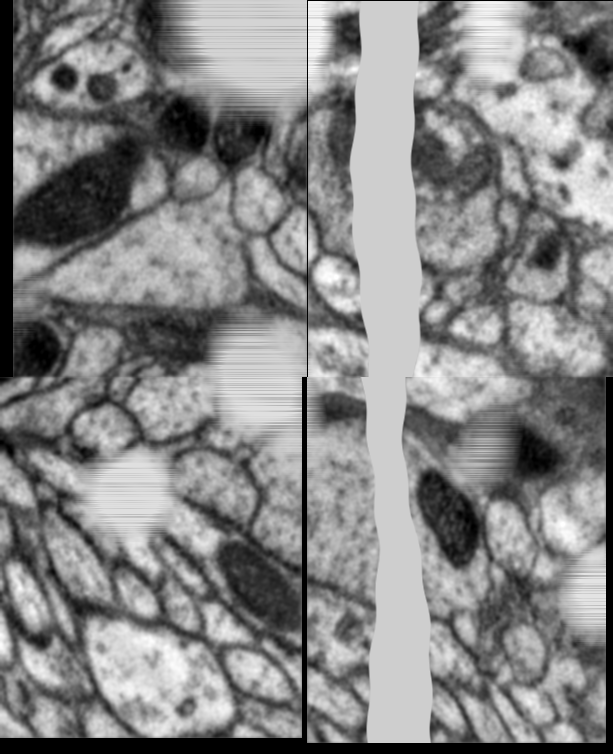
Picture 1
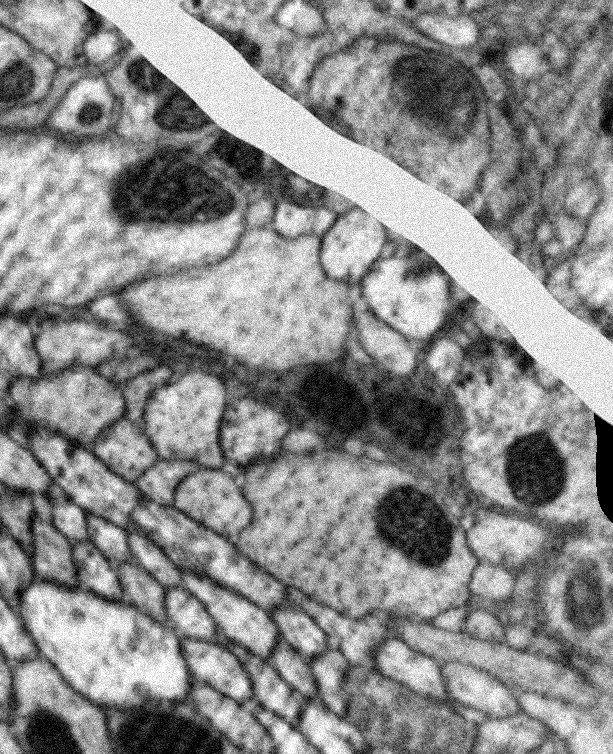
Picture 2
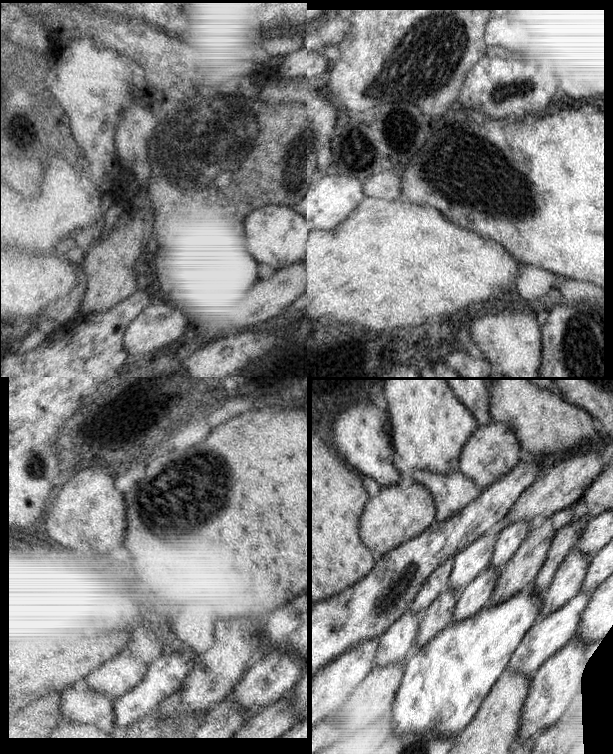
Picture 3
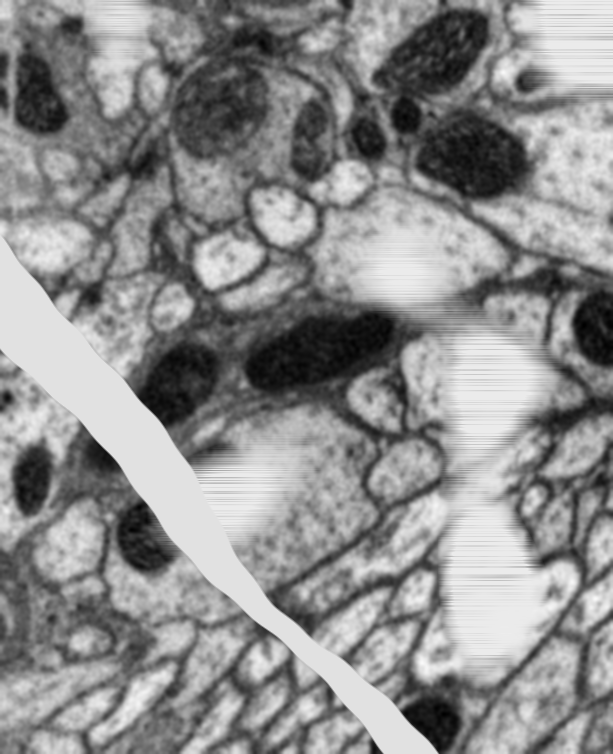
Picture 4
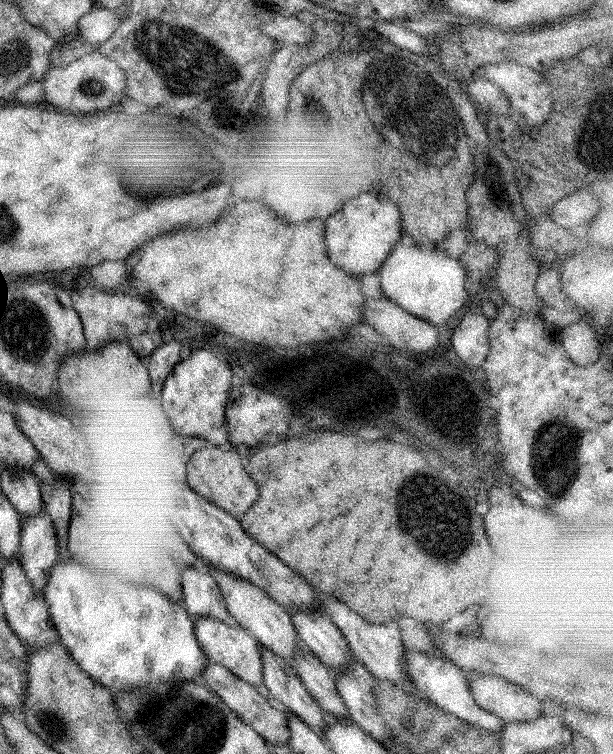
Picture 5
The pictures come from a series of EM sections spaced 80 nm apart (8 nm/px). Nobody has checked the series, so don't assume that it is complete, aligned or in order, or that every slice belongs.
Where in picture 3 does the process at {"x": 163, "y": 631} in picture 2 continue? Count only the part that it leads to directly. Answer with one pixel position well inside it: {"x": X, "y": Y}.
{"x": 447, "y": 683}

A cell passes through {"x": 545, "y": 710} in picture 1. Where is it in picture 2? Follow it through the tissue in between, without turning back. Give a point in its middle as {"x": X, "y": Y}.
{"x": 469, "y": 687}

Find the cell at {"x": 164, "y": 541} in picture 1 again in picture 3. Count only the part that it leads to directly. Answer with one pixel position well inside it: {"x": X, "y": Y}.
{"x": 438, "y": 580}

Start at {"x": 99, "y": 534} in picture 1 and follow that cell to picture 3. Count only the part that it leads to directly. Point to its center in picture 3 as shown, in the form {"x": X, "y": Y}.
{"x": 510, "y": 539}

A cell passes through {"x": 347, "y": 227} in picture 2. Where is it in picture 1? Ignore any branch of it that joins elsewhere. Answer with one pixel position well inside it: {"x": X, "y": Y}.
{"x": 300, "y": 243}

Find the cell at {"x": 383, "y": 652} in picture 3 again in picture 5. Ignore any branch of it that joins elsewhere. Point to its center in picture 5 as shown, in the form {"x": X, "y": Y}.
{"x": 199, "y": 594}

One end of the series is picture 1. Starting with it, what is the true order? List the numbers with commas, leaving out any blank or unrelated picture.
1, 3, 4, 5, 2

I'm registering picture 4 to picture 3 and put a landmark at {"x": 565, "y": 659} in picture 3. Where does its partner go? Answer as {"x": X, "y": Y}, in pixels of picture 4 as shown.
{"x": 607, "y": 642}

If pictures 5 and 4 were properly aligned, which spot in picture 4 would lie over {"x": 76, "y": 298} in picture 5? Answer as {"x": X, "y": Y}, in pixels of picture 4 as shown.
{"x": 548, "y": 293}

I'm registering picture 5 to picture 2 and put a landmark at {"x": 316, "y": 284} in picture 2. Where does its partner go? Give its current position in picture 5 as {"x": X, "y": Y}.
{"x": 327, "y": 271}

